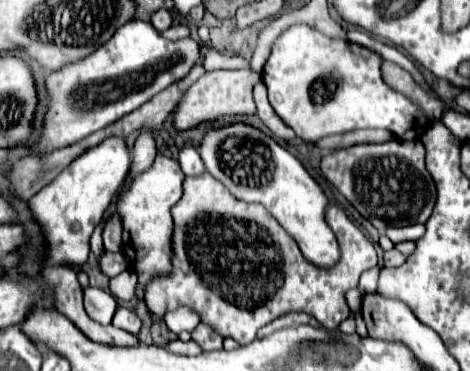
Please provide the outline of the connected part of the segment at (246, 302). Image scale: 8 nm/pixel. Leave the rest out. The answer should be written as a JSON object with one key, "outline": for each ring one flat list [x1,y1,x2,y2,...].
{"outline":[[208,172,204,176,188,176,184,180,184,194,172,208,172,218,176,226,172,238,174,270,168,278,154,278,148,284,144,298,148,310,162,318,166,312,186,306,200,316,202,324,210,326,222,336,234,338,242,346,252,342,262,326,288,312,306,312,314,316,326,330,338,330,340,322,350,316,350,308,344,298,346,290,356,288,360,274,378,264,376,250,368,238,347,214,330,204,326,210,326,220,338,238,342,258,332,270,312,266,306,262,292,236,288,236,288,232,276,224,262,204,246,204,236,200,228,188,224,188,224,184,220,184,216,178,208,176]]}

